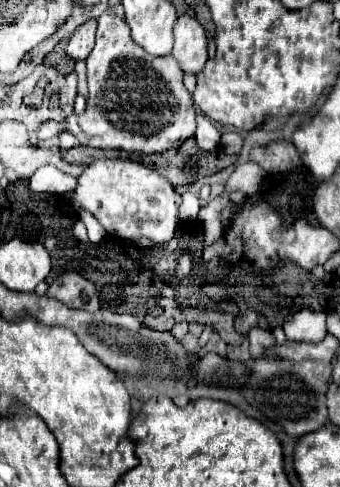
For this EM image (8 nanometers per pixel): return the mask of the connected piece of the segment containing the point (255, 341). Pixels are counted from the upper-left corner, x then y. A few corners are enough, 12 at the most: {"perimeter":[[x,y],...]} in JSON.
{"perimeter":[[253,328],[249,332],[251,356],[261,358],[275,344],[273,334]]}

